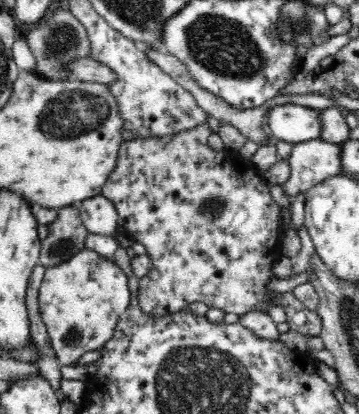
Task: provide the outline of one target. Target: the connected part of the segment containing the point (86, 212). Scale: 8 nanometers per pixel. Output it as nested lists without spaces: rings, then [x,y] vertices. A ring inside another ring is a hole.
[[[101,194],[80,202],[78,212],[89,234],[114,235],[120,230],[118,213],[110,199]]]

